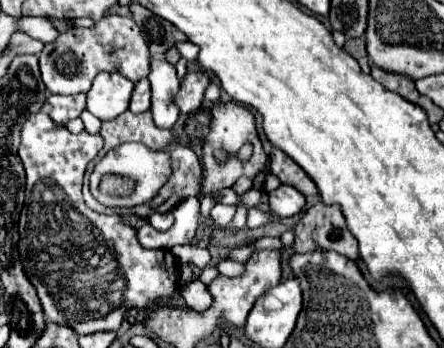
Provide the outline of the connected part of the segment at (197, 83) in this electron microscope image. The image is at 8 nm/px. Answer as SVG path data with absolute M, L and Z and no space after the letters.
M195 71L187 73L187 77L181 81L181 89L175 97L175 103L179 105L181 113L191 113L199 111L203 105L203 95L205 89L211 83L211 75L207 71Z

